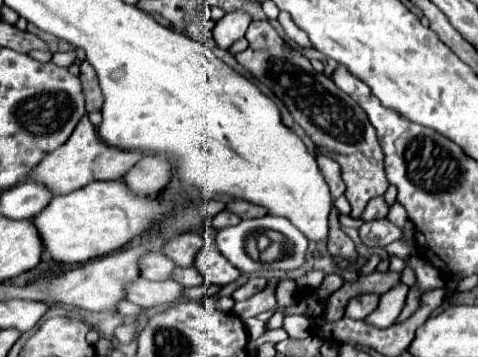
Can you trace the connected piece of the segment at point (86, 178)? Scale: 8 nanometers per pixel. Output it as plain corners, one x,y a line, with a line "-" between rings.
84,115
80,119
80,123
76,125
74,133
70,135
70,139
56,151
48,153
40,161
40,165
36,165
36,169
30,173
30,179
48,185
54,191
54,195
64,195
64,193
82,189
84,185
88,185
92,181
122,179
140,159
142,159
142,151
124,151
118,147
108,147
100,139
96,127
88,119
88,115

